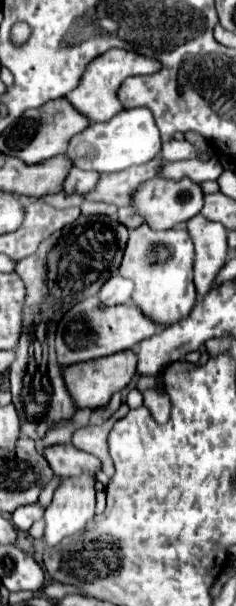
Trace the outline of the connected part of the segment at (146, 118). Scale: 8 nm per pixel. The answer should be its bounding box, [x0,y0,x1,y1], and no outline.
[66,108,162,172]

